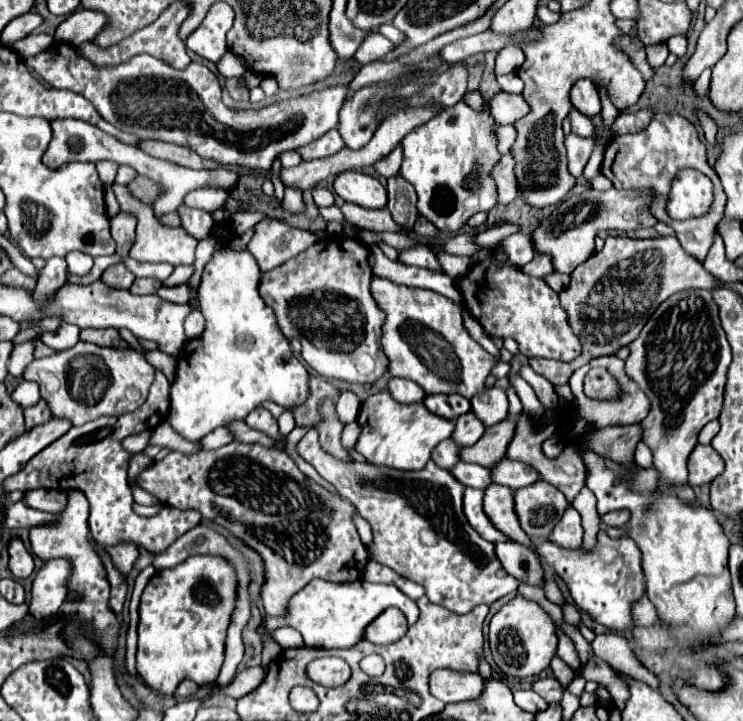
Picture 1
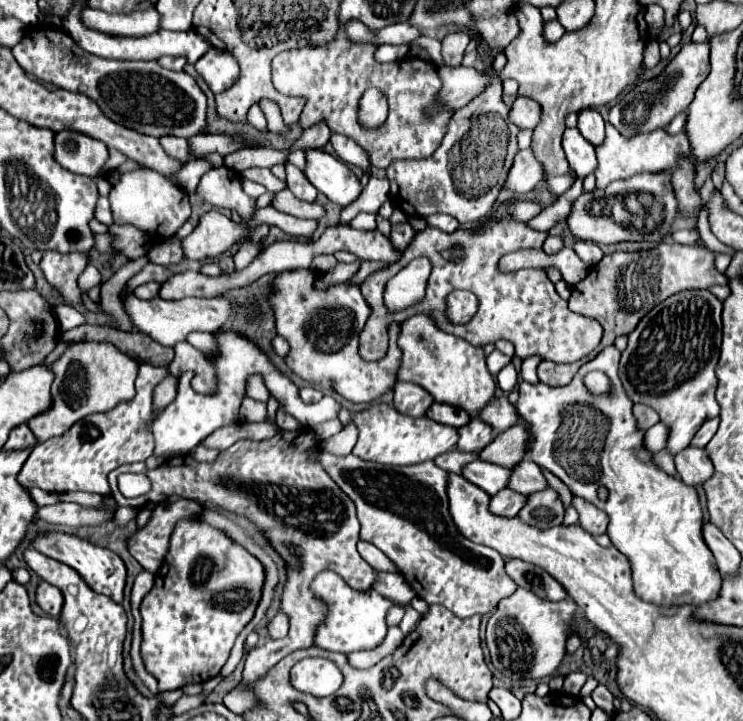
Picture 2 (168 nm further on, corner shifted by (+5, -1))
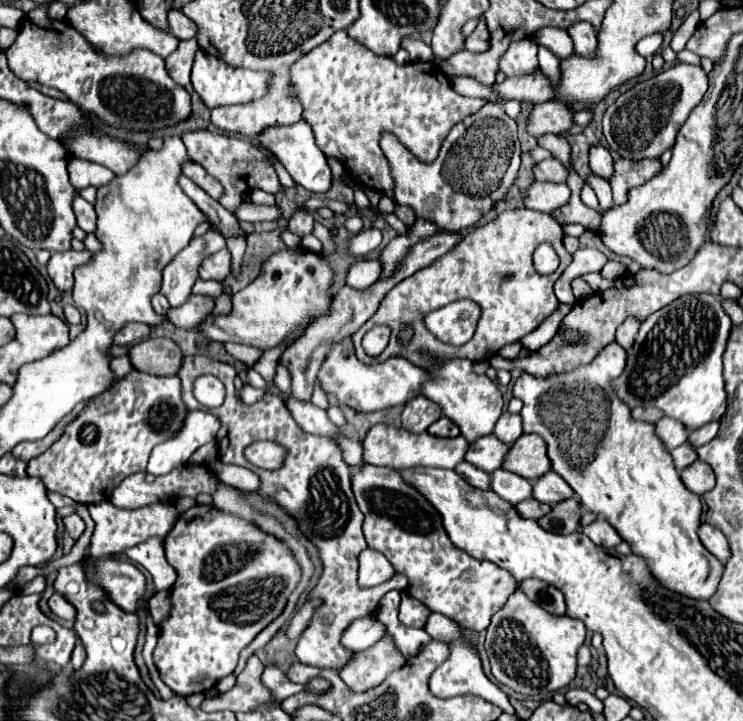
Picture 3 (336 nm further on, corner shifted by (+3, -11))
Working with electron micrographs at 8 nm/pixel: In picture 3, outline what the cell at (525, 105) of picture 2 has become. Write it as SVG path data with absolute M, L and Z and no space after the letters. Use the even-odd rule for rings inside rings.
M542 102L532 108L528 132L532 136L542 134L566 134L574 124L574 112L564 102Z

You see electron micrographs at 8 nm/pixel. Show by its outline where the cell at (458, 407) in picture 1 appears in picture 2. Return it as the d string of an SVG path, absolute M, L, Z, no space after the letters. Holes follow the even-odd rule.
M434 402L428 408L426 416L440 422L440 424L448 424L448 426L454 426L454 428L460 428L466 422L470 422L470 414L466 410L450 406L450 404L440 404L440 402Z

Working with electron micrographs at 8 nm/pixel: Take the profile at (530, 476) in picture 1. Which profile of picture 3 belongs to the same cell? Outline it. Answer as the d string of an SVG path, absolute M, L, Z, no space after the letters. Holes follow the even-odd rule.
M548 472L544 474L536 484L534 484L534 498L540 502L548 502L548 504L558 504L562 500L568 500L574 496L574 490L568 486L566 480L562 480L562 476L558 476L556 472Z

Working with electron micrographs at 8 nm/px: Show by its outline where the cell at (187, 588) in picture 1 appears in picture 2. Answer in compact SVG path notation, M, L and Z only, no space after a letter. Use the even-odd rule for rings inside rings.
M202 520L180 522L174 530L174 540L170 540L170 550L156 572L152 590L144 596L142 614L142 646L140 654L146 670L158 680L158 690L178 690L186 684L204 684L214 678L224 662L228 660L230 648L234 646L240 630L254 616L256 604L260 600L260 590L264 582L264 570L260 562L250 556L242 546L234 544L222 530L216 530Z

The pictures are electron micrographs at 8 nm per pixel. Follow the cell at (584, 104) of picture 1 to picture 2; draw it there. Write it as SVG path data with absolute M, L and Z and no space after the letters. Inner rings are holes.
M582 108L578 112L578 130L590 144L598 146L604 138L604 118L594 108Z

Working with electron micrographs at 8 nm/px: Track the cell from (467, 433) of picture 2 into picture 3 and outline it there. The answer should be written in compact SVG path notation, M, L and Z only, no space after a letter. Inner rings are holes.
M494 434L484 436L484 438L476 440L476 444L470 444L466 462L482 468L484 472L494 472L494 470L502 468L502 462L504 462L504 456L508 454L508 450L510 450L510 446L500 442Z

